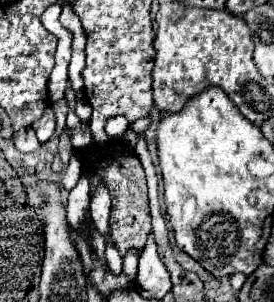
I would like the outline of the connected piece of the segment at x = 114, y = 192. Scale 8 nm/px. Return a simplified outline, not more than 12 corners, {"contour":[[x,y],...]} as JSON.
{"contour":[[122,138],[80,150],[94,194],[110,190],[110,236],[124,258],[152,232],[144,168]]}

